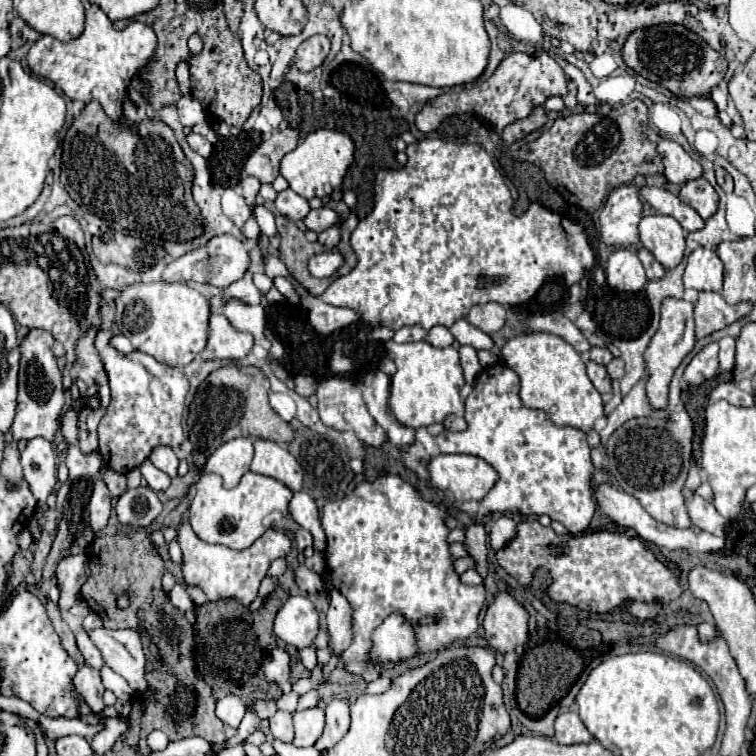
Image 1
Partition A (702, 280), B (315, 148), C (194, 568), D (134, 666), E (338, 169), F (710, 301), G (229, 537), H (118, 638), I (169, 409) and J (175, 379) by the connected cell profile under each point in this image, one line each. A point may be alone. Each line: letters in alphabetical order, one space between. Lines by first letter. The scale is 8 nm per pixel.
A
B E
C
D H
F
G
I J

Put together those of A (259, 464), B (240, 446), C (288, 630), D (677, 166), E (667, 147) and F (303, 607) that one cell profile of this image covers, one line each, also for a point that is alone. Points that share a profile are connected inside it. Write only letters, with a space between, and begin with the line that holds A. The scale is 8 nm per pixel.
A
B
C F
D E

